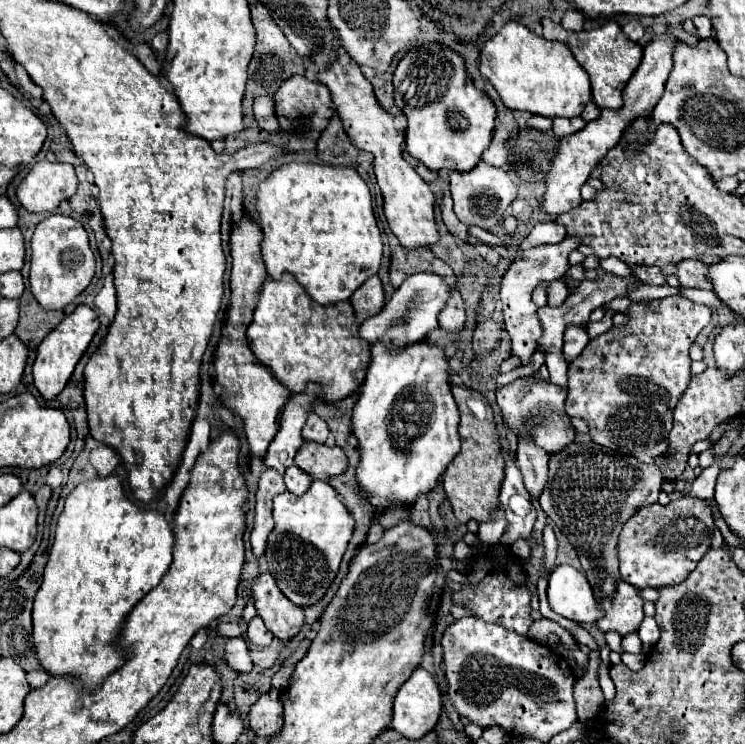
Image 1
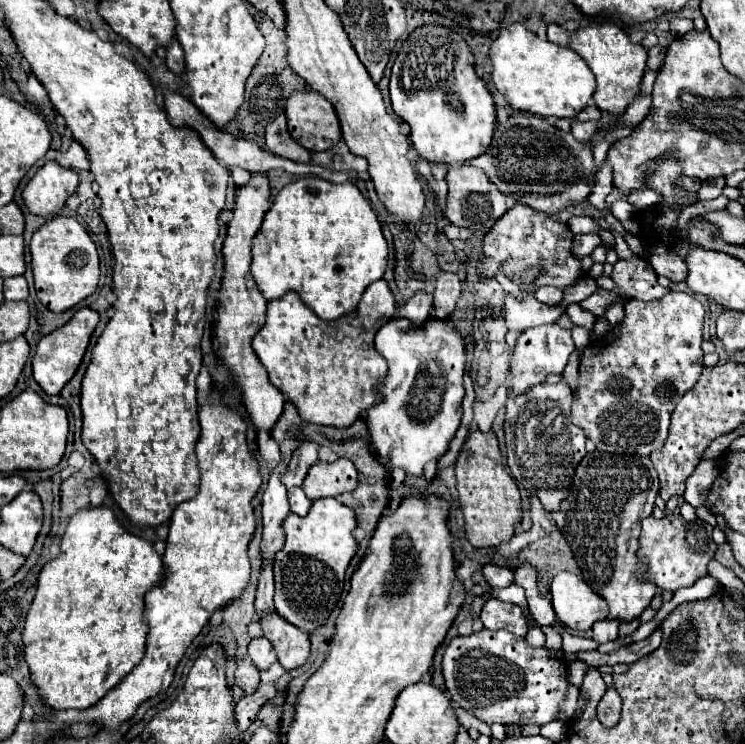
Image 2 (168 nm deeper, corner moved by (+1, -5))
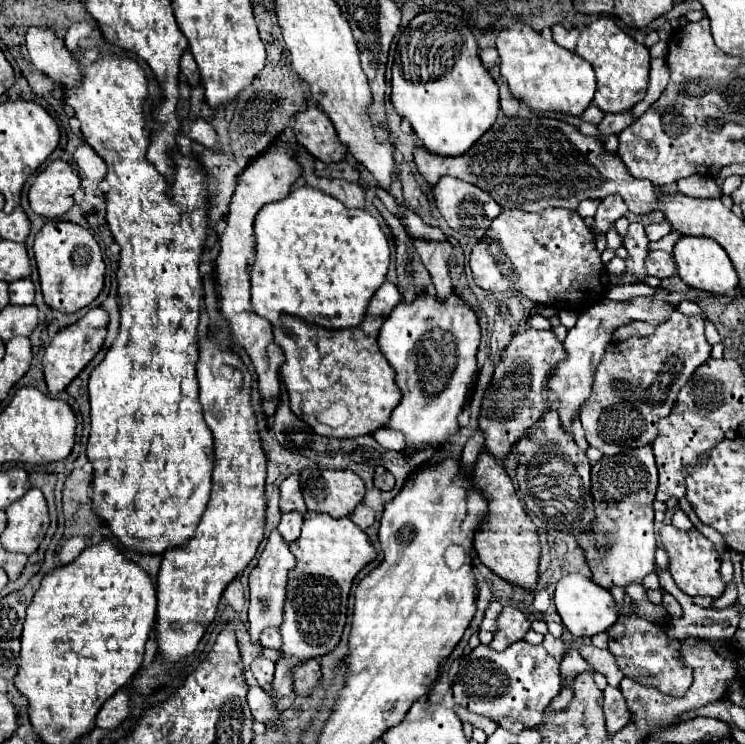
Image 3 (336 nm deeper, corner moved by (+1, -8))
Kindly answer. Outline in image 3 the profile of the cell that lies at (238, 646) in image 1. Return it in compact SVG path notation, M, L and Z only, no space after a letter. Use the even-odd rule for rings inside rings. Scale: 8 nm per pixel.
M258 685L248 687L248 705L252 711L252 717L262 723L278 723L278 709L272 707L270 695L262 691Z

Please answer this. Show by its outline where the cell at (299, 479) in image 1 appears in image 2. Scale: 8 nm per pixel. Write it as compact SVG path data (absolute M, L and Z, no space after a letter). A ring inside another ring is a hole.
M290 488L288 502L290 502L290 512L296 516L306 516L312 506L312 500L302 492L302 488Z

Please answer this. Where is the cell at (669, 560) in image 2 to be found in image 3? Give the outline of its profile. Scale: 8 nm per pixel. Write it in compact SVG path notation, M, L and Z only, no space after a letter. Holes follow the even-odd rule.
M666 525L666 529L662 529L658 535L662 541L662 547L666 549L666 553L670 557L668 571L672 573L672 579L680 591L684 591L690 597L694 597L694 595L702 595L702 597L704 595L708 595L708 597L722 595L724 583L720 579L718 553L714 551L714 545L700 531L696 531L696 529L680 531L674 525Z

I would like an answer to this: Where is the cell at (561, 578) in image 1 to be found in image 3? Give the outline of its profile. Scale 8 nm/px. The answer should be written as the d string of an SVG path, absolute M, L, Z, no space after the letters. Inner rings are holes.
M570 573L556 583L554 603L562 617L564 627L576 637L592 637L596 633L606 631L618 621L618 609L614 597L608 591L602 591L602 587L598 587L592 579L586 579L578 573Z

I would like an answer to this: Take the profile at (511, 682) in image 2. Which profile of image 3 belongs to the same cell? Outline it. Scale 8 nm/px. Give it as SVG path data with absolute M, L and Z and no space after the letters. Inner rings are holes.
M514 641L510 647L504 651L494 651L490 645L480 643L476 649L472 649L468 655L458 659L458 673L452 683L452 693L454 701L468 711L476 715L484 715L492 721L500 721L502 717L516 719L524 723L524 727L536 727L542 721L546 705L560 693L562 689L562 679L560 679L560 663L548 655L548 651L542 645L530 645L526 641Z

